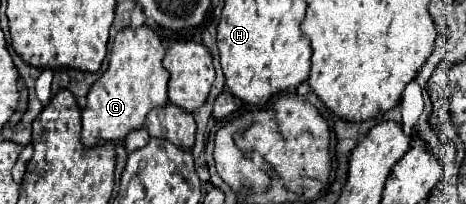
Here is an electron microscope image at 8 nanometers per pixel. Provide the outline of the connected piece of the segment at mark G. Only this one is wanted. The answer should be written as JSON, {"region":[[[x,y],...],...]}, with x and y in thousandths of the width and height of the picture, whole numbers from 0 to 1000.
{"region":[[[313,123],[296,142],[270,132],[249,172],[232,338],[197,417],[185,475],[185,525],[176,534],[172,681],[185,721],[206,721],[227,691],[266,701],[279,642],[309,623],[309,583],[326,534],[361,505],[361,358],[348,328],[352,250],[343,181]]]}

